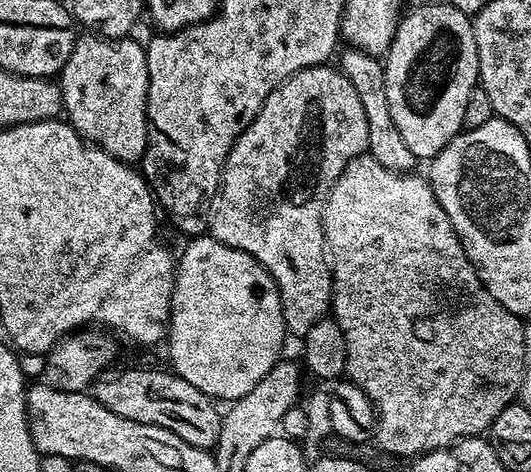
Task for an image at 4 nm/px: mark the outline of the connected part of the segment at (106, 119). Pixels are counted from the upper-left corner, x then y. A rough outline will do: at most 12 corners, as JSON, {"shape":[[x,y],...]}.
{"shape":[[83,32],[57,76],[66,121],[132,164],[147,147],[147,51]]}

